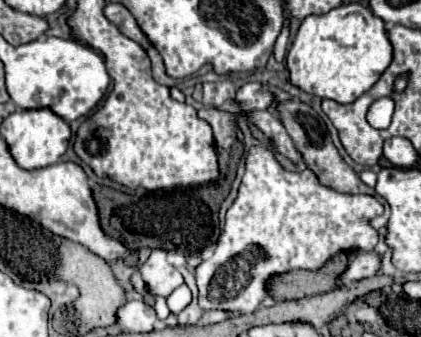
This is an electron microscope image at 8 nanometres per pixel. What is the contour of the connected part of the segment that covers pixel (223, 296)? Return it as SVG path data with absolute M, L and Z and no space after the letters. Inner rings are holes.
M248 120L248 126L250 126L250 132L256 140L264 142L264 146L252 146L248 148L248 154L246 154L246 170L244 170L244 176L242 176L242 182L240 182L240 188L238 188L238 196L236 200L232 202L232 206L228 208L226 212L226 222L224 222L224 228L222 228L222 234L218 238L218 244L216 244L216 250L212 254L212 258L208 260L202 260L198 266L196 266L196 284L198 284L198 290L200 290L200 308L204 310L232 310L232 312L254 312L262 306L262 300L264 296L268 296L268 282L272 276L278 276L278 274L284 274L284 272L292 272L292 270L318 270L322 268L330 258L334 258L336 254L340 252L370 252L374 250L376 242L378 242L378 232L370 226L370 220L380 216L384 212L382 204L374 198L374 196L364 196L364 194L340 194L328 186L324 186L318 176L312 172L312 170L302 170L302 172L288 172L280 166L280 162L276 160L276 146L272 140L266 140L264 134Z

